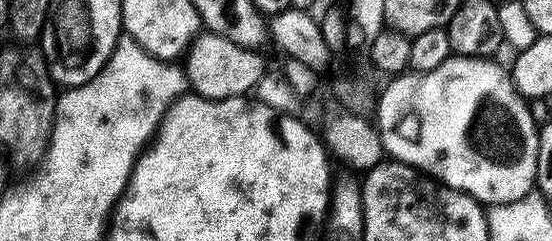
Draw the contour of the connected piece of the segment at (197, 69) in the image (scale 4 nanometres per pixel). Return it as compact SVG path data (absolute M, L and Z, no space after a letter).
M203 32L192 42L186 55L186 76L189 86L199 96L210 101L225 101L227 97L244 97L255 90L264 78L264 57L255 48L239 45L216 33Z

